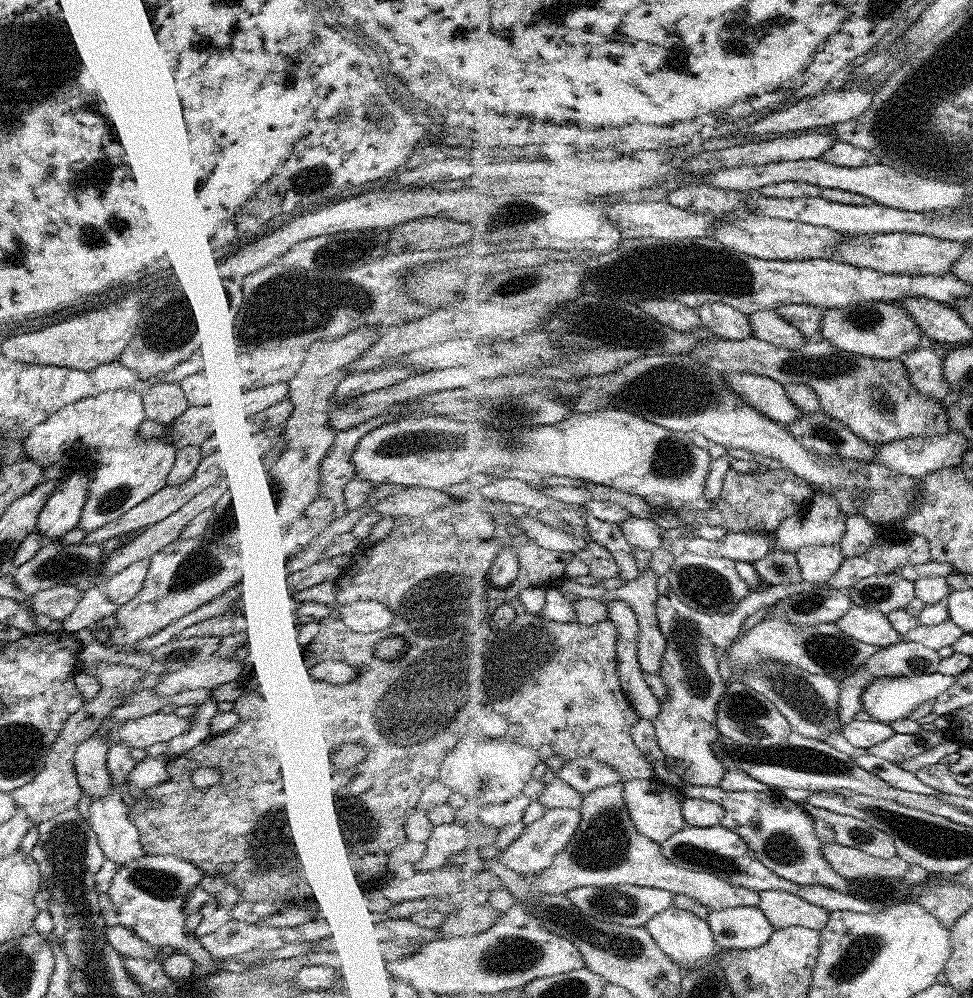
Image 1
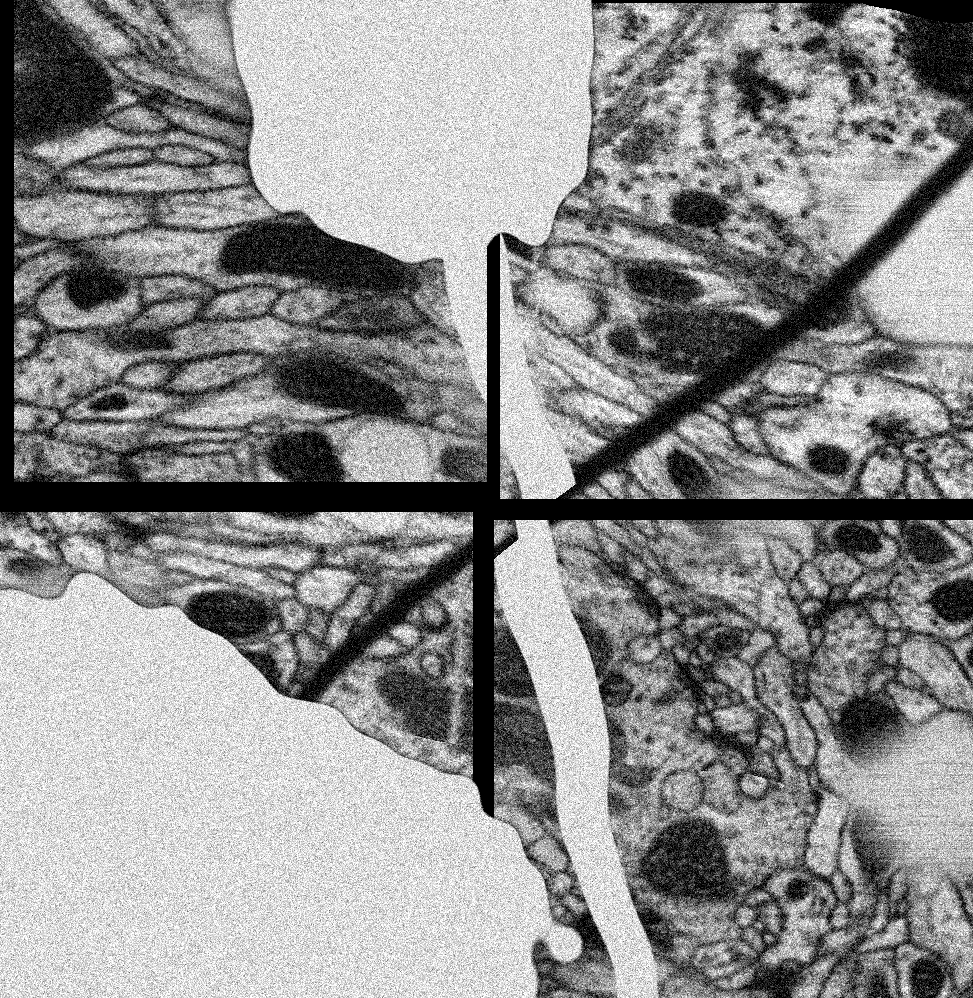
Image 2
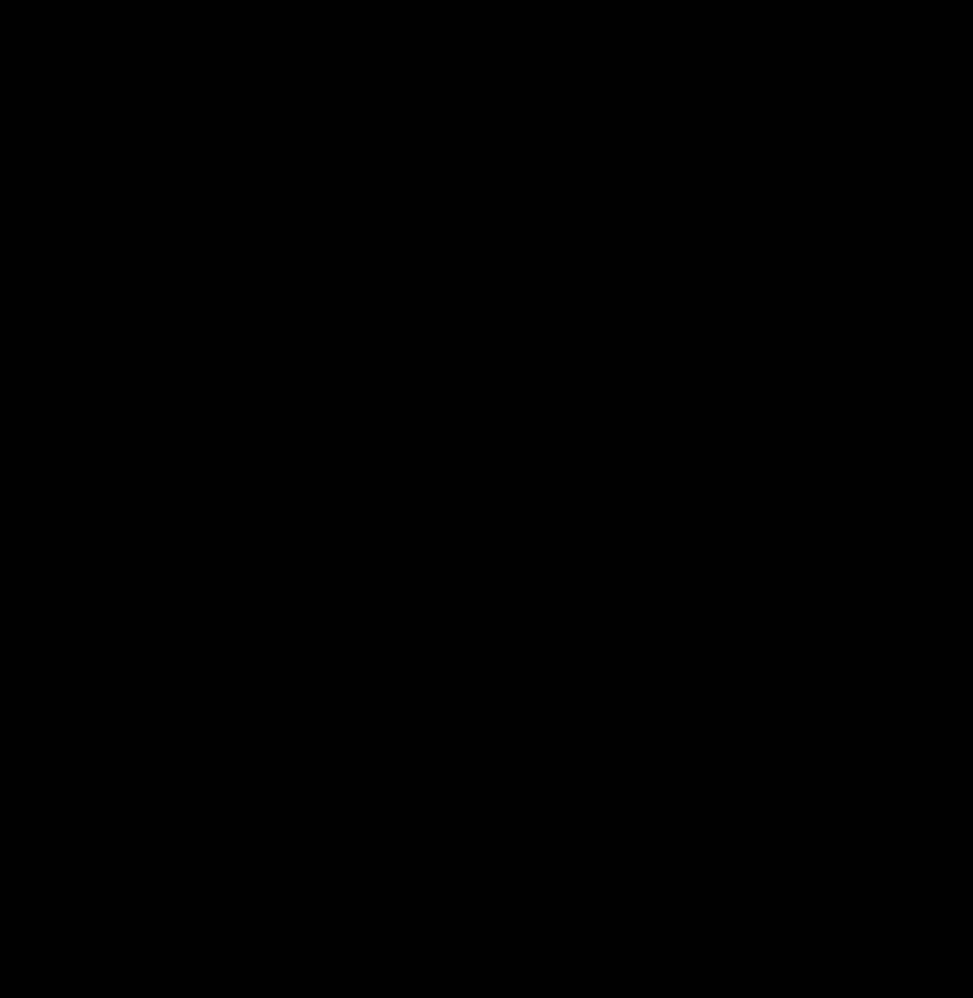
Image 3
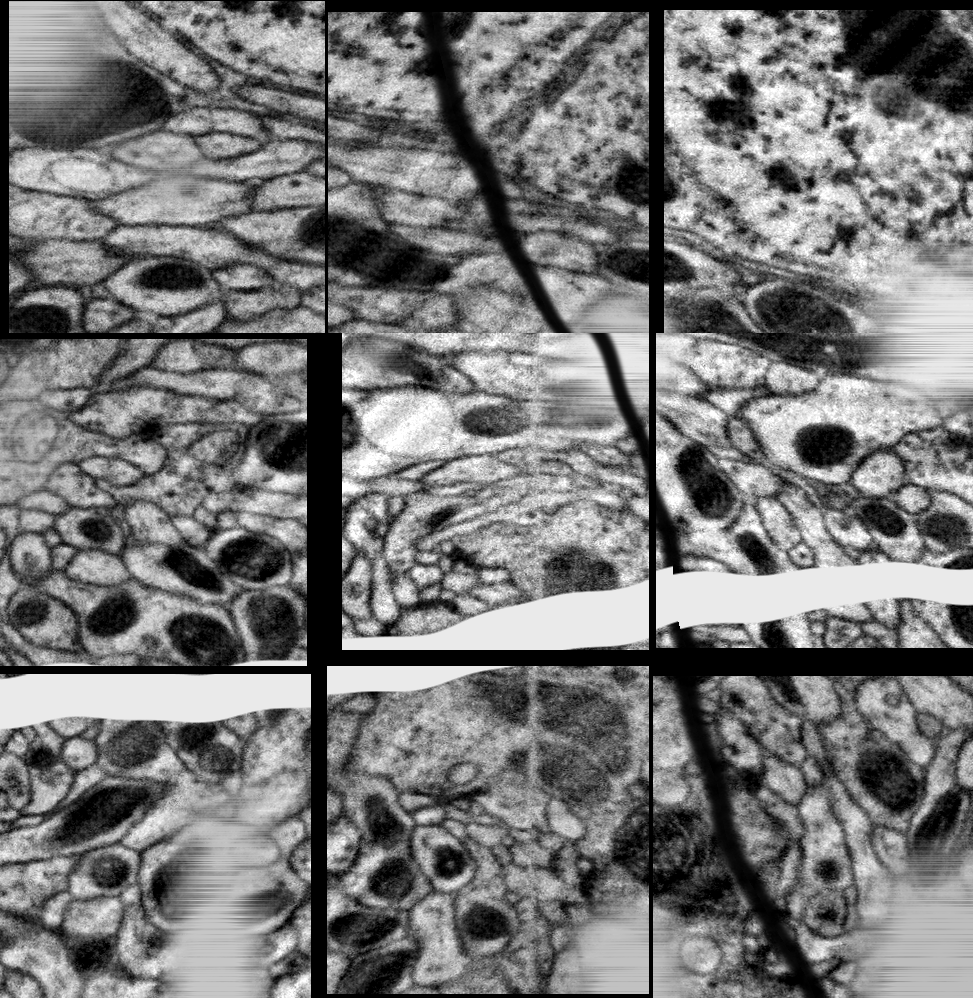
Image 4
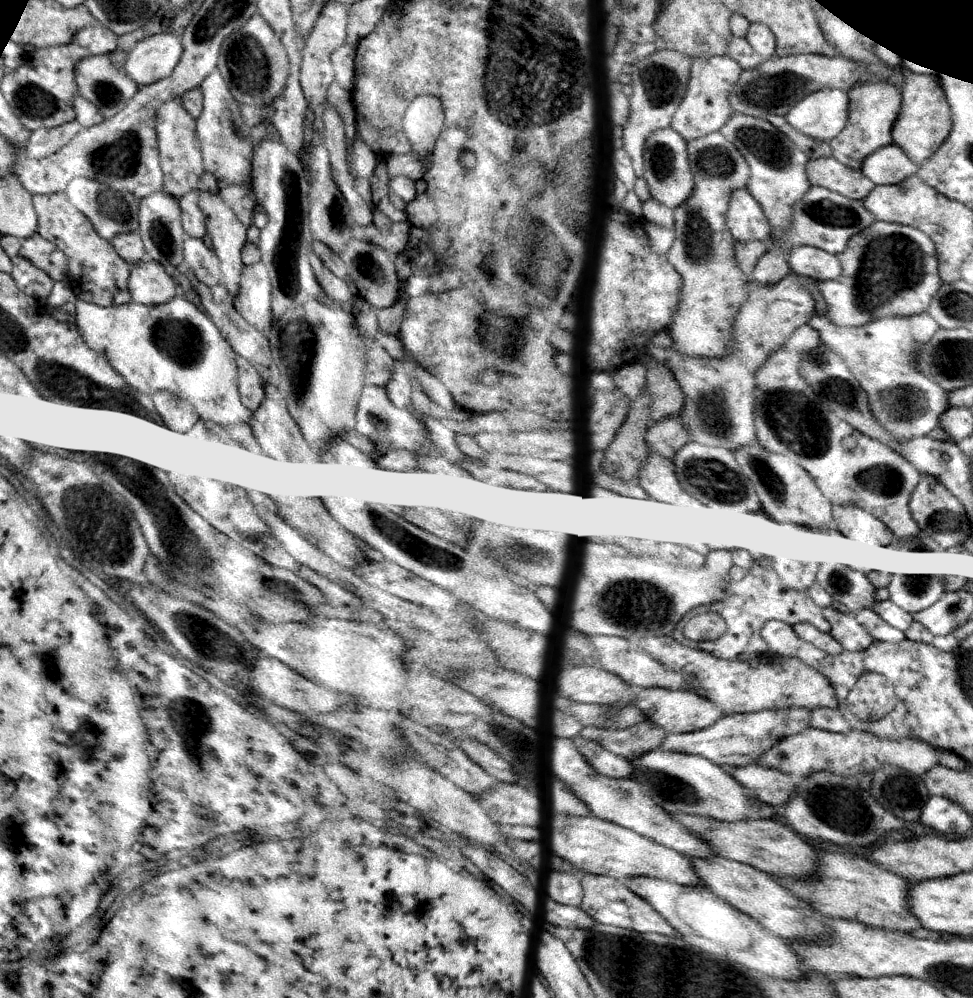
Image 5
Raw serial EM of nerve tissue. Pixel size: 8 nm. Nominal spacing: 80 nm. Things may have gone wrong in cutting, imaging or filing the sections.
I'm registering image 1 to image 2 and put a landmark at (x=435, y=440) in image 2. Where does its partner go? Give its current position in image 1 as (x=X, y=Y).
(x=555, y=430)

